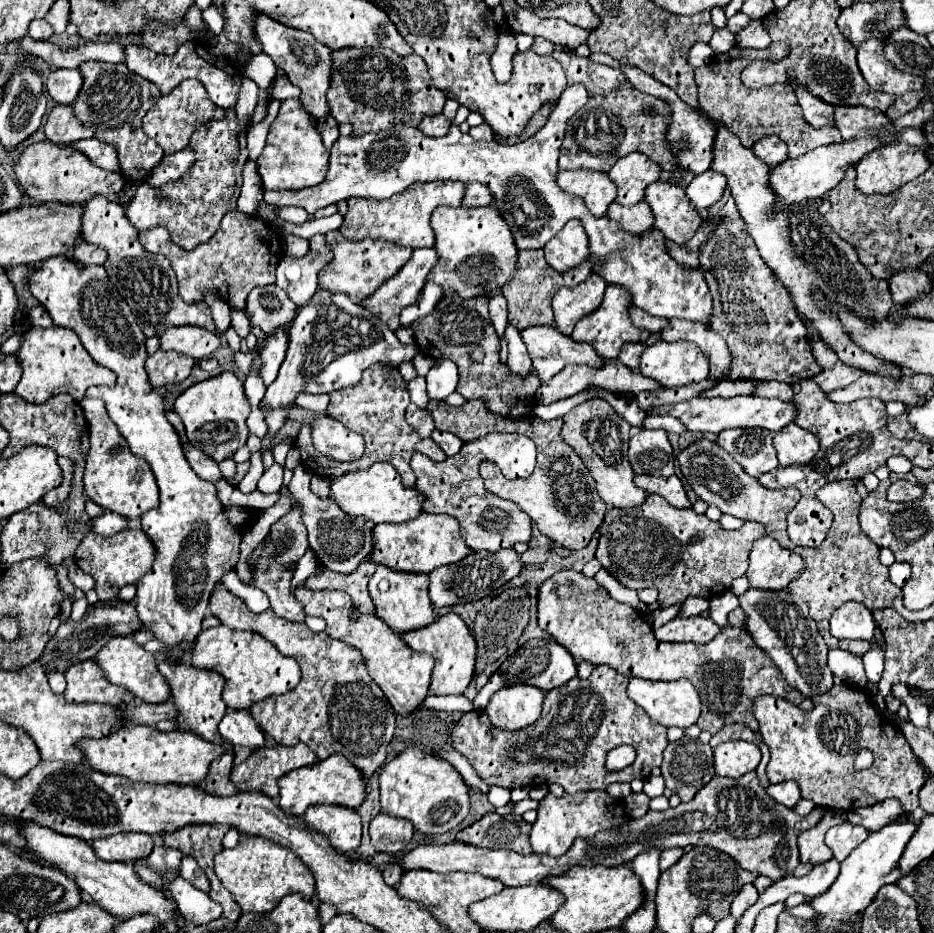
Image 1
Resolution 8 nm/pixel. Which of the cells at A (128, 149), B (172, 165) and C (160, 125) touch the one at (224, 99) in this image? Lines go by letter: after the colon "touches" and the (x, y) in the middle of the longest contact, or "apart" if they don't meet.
A: touches (143, 77)
B: apart
C: touches (204, 89)

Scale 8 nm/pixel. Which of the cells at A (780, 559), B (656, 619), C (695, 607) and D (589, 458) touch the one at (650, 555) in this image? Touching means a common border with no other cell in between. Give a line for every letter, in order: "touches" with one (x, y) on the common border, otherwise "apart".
A: touches (750, 550)
B: touches (670, 605)
C: touches (695, 596)
D: touches (629, 507)

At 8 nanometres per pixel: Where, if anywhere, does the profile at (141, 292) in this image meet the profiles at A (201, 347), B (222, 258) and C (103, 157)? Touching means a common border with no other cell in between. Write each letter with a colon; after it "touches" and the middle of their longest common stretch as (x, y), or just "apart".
A: touches (188, 325)
B: touches (175, 275)
C: apart

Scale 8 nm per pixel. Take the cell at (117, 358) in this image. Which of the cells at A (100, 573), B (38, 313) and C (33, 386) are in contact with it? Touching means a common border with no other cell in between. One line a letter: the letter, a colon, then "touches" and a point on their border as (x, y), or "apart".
A: touches (154, 556)
B: touches (48, 313)
C: touches (93, 358)

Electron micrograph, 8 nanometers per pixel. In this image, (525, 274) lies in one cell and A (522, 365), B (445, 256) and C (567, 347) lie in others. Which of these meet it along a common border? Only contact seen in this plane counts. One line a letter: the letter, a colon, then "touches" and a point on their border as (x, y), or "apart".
A: touches (514, 327)
B: touches (513, 270)
C: touches (536, 326)

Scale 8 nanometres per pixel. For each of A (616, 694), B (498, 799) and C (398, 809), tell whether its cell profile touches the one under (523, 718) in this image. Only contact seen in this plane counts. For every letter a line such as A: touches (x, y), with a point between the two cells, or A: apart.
A: touches (517, 729)
B: apart
C: apart

